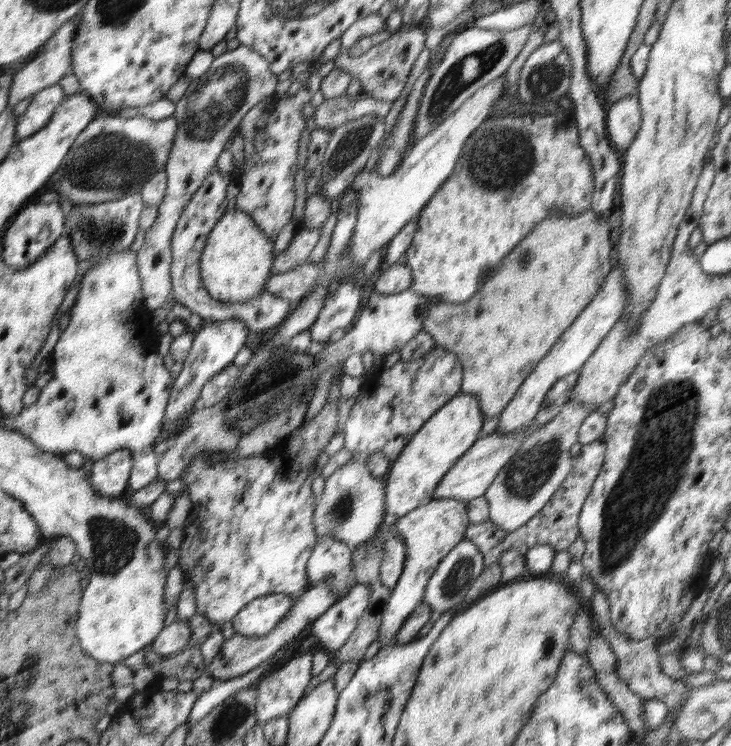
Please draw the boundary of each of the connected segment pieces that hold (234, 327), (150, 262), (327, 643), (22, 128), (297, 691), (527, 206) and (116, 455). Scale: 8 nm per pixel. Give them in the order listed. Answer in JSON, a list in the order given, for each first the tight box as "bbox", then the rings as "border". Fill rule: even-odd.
[{"bbox":[164,319,249,432],"border":[[[224,319],[223,321],[205,322],[197,330],[193,338],[193,344],[188,357],[183,360],[183,369],[174,379],[173,387],[168,399],[164,418],[164,432],[171,430],[173,424],[191,410],[191,406],[199,400],[202,387],[219,372],[222,372],[228,365],[233,364],[234,357],[240,349],[246,345],[246,336],[249,328],[244,321],[236,319]]]},{"bbox":[137,45,278,312],"border":[[[239,45],[236,49],[226,51],[212,61],[212,65],[203,77],[192,79],[192,82],[181,100],[176,102],[176,112],[173,117],[177,122],[176,137],[172,141],[169,159],[167,160],[165,171],[167,174],[167,189],[162,203],[159,205],[159,212],[153,226],[145,234],[144,243],[137,253],[137,269],[141,280],[142,292],[145,300],[145,307],[153,312],[156,308],[162,307],[171,295],[171,264],[172,249],[171,240],[175,226],[180,216],[184,213],[184,208],[188,205],[192,195],[200,188],[203,180],[215,168],[218,156],[224,151],[224,146],[235,134],[240,121],[244,116],[255,108],[261,101],[275,96],[278,76],[269,70],[268,61],[250,47]]]},{"bbox":[307,584,370,655],"border":[[[356,584],[346,597],[336,601],[324,612],[307,633],[316,636],[333,655],[346,642],[349,634],[352,634],[369,602],[370,586]]]},{"bbox":[15,84,64,143],"border":[[[59,84],[44,88],[34,95],[28,109],[17,118],[15,142],[20,143],[44,128],[64,98],[64,90]]]},{"bbox":[255,654,312,724],"border":[[[299,654],[273,673],[264,675],[256,690],[255,715],[263,724],[288,715],[304,695],[312,677],[312,654]]]},{"bbox":[406,108,594,303],"border":[[[563,108],[557,114],[540,116],[530,114],[528,116],[502,116],[502,118],[488,118],[472,132],[468,138],[462,154],[459,156],[458,164],[454,167],[452,174],[446,179],[446,182],[438,189],[438,192],[432,196],[431,200],[423,207],[419,213],[417,225],[418,228],[414,233],[410,246],[406,249],[407,265],[411,268],[412,282],[409,288],[414,292],[429,297],[433,303],[458,303],[467,301],[481,286],[487,277],[488,270],[492,270],[506,254],[512,252],[512,248],[536,226],[540,221],[544,221],[548,216],[566,213],[568,217],[578,216],[590,209],[591,196],[593,193],[594,171],[592,170],[591,160],[586,156],[584,150],[579,144],[579,133],[577,122],[574,119],[573,112],[570,108]]]},{"bbox":[89,449,133,497],"border":[[[120,449],[100,460],[93,461],[89,479],[102,497],[118,497],[127,493],[127,484],[133,467],[128,449]]]}]

